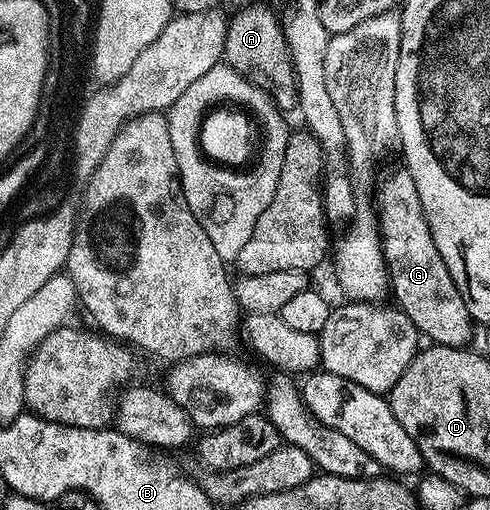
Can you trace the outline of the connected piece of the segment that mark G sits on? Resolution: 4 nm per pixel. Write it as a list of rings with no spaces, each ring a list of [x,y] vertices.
[[[399,167],[396,173],[389,174],[380,183],[375,205],[379,242],[383,244],[389,293],[392,298],[395,296],[394,304],[413,319],[417,331],[428,342],[458,349],[470,346],[473,322],[465,307],[465,299],[461,291],[457,291],[457,283],[453,283],[453,275],[449,275],[449,267],[445,267],[437,243],[433,243],[421,207],[421,195],[417,195],[417,183],[413,183],[413,175],[409,175],[406,167]]]

